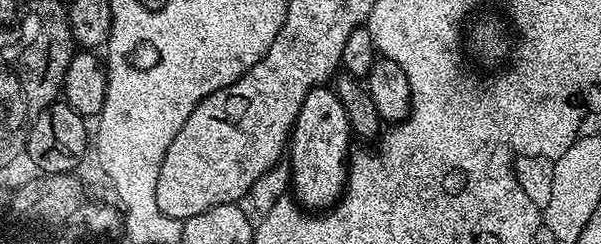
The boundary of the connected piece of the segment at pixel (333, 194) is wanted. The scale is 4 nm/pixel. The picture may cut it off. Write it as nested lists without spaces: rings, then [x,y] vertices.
[[[318,85],[309,91],[309,95],[305,95],[305,103],[301,103],[301,111],[289,138],[289,172],[293,182],[293,197],[304,210],[326,210],[342,197],[347,184],[347,148],[351,141],[351,124],[334,88]]]

